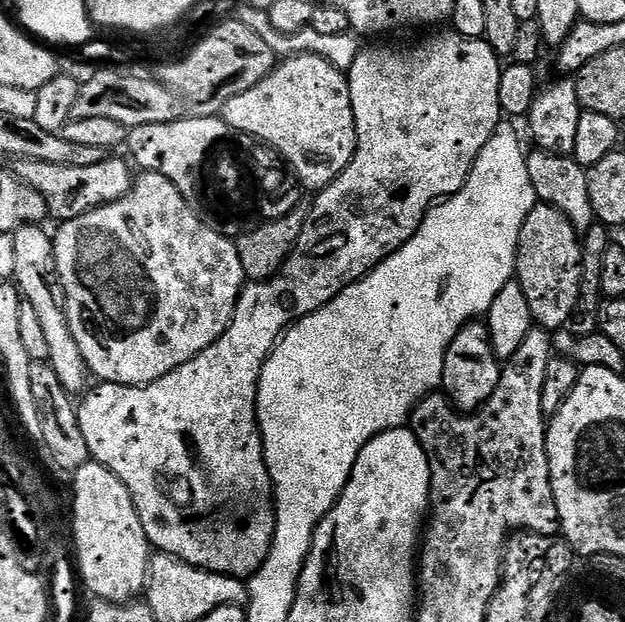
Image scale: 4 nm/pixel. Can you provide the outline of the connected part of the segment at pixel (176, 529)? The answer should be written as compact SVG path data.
M447 31L437 37L428 37L424 45L412 45L409 49L391 49L384 45L381 49L361 48L356 54L354 63L346 70L348 86L350 87L350 103L354 107L356 120L356 150L350 163L338 177L335 177L326 188L315 194L316 202L308 209L308 218L302 227L302 235L294 247L294 251L286 259L284 268L268 281L253 281L245 284L240 292L236 310L232 316L230 327L215 341L206 347L194 359L182 363L174 371L170 371L162 379L149 385L109 385L97 384L97 389L89 388L79 402L76 414L78 427L82 427L82 435L86 438L88 456L93 462L106 467L130 491L134 507L140 516L142 527L148 536L149 546L153 550L168 553L179 561L190 563L196 569L209 569L215 573L225 573L231 577L241 579L257 573L262 563L268 558L272 546L272 536L276 530L276 510L274 508L274 490L272 480L266 467L264 458L264 441L260 438L260 424L256 418L256 396L260 386L260 373L268 361L272 349L284 335L289 325L301 321L306 315L318 311L326 303L330 303L346 287L355 281L362 280L370 270L375 269L389 253L397 253L413 235L420 230L424 216L437 203L453 197L468 181L470 171L486 143L496 133L502 120L500 104L498 103L498 79L502 68L501 58L497 57L493 49L483 39L464 37L461 33Z

